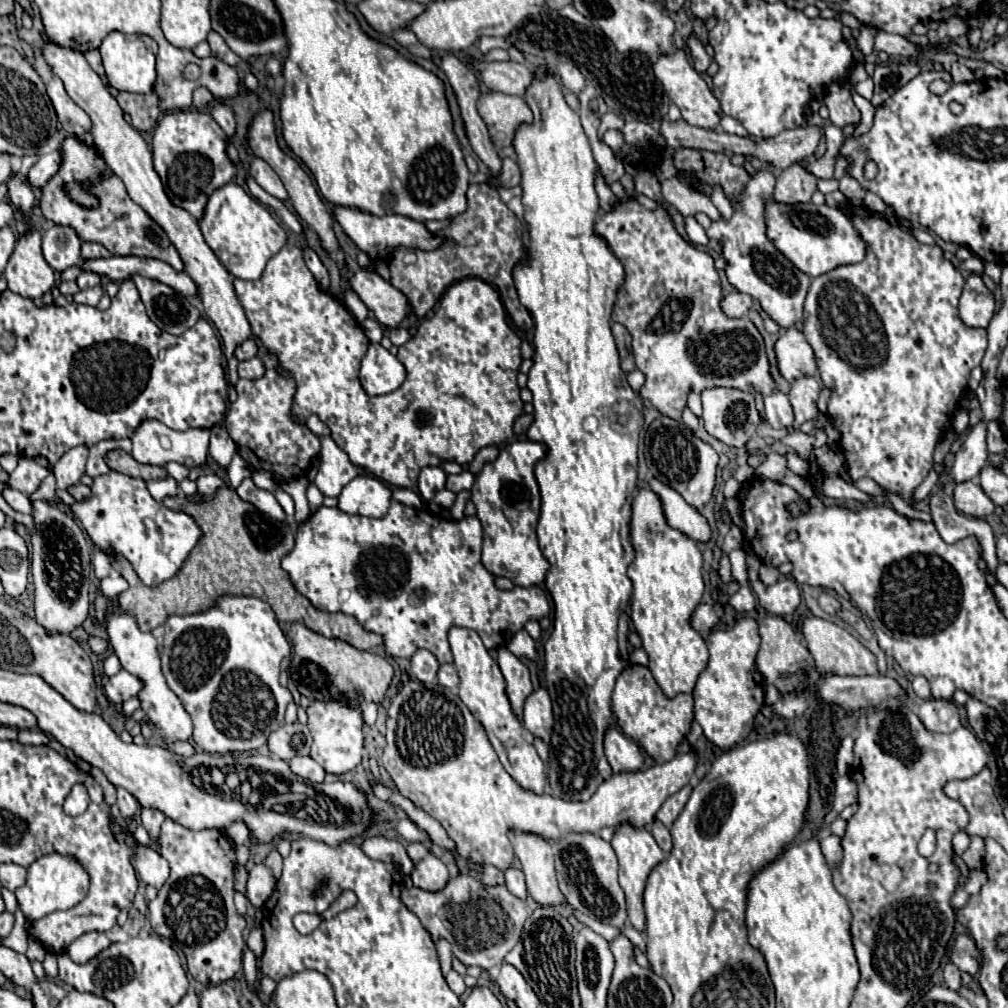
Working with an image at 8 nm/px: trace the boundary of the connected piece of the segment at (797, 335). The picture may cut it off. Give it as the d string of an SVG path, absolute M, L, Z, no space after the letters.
M791 327L781 333L775 345L779 371L787 381L795 381L805 375L817 375L817 361L805 335Z

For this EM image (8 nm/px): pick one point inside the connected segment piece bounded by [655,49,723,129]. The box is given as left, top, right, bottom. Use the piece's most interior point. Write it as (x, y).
(686, 88)

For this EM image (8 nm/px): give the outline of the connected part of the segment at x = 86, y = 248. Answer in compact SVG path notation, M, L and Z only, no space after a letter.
M85 241L81 245L81 255L83 255L83 259L99 259L99 257L109 257L111 253L103 245L99 245L99 243Z

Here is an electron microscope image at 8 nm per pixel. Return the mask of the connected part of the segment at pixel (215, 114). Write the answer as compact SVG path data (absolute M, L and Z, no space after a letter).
M221 101L213 103L213 107L211 107L211 117L219 123L219 127L221 127L229 137L235 135L235 117L233 117L233 111L231 111L225 103L221 103Z

